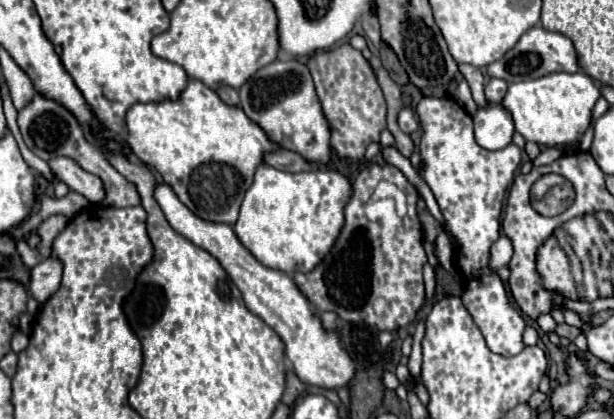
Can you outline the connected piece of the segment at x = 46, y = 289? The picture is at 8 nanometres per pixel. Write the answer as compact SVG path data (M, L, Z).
M47 258L39 262L35 268L31 268L31 284L29 292L39 302L45 304L61 286L61 274L63 274L63 262L59 258Z

